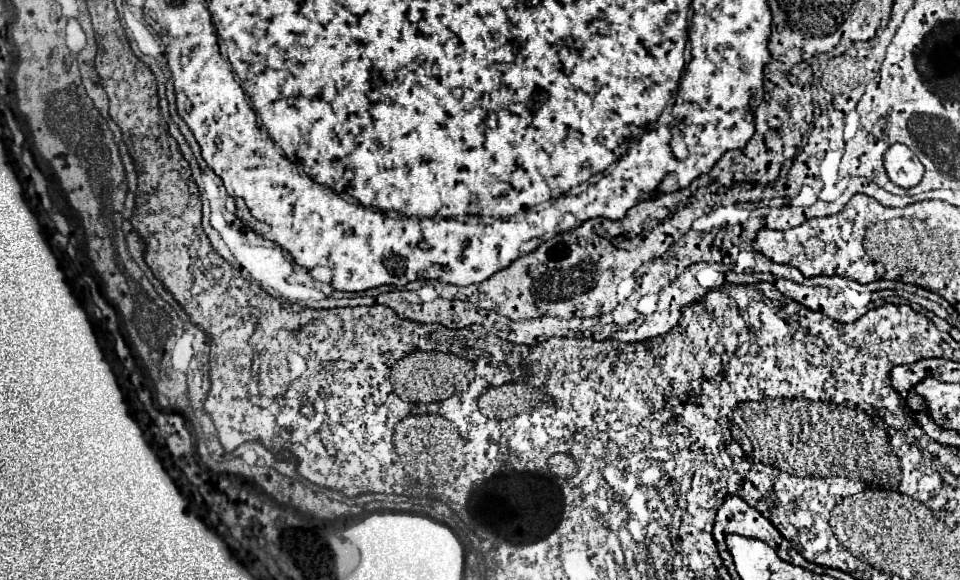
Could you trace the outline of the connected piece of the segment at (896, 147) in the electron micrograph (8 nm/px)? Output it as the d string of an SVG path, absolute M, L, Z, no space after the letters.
M894 143L884 155L884 167L894 185L910 189L922 181L924 165L920 159L902 143Z

